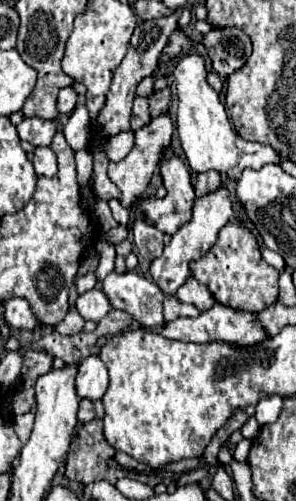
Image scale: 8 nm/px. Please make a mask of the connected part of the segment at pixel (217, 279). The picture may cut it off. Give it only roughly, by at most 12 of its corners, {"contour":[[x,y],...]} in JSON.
{"contour":[[237,221],[191,265],[221,305],[277,303],[279,271]]}

